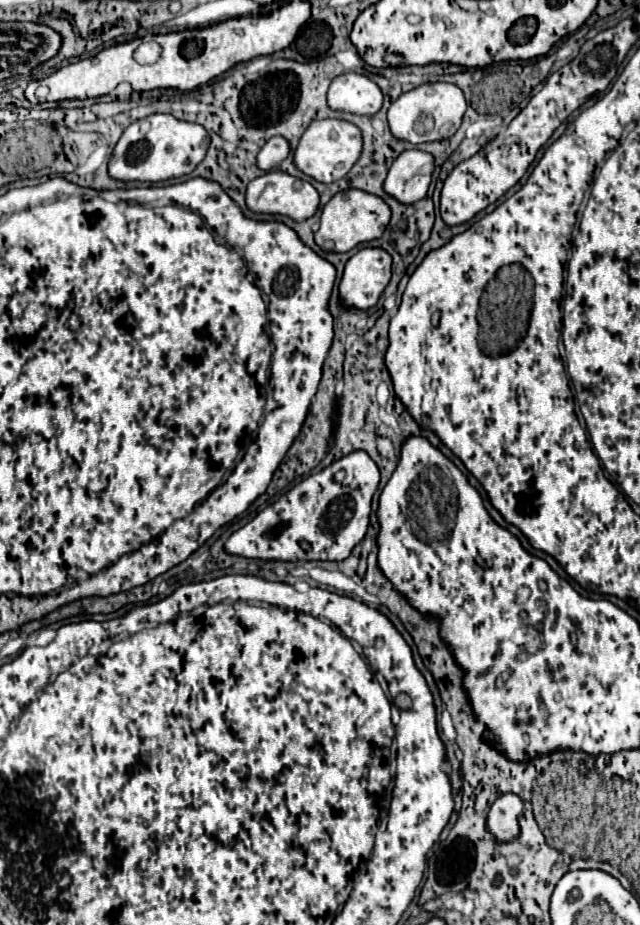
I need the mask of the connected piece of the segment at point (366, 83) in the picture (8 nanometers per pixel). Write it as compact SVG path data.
M349 72L331 82L327 92L327 106L331 110L373 116L383 106L383 94L379 86L367 76Z

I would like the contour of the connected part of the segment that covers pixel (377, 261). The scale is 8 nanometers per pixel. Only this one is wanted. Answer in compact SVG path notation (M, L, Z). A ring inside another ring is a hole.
M363 248L345 264L339 282L343 308L367 310L377 304L391 278L391 256L381 248Z

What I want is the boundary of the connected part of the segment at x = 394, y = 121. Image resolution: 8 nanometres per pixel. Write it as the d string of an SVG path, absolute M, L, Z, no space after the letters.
M435 82L435 84L421 84L405 94L401 94L389 108L387 112L387 122L391 128L391 134L399 140L407 140L411 144L421 144L421 142L435 142L435 140L445 140L451 138L457 128L461 126L463 114L465 114L465 96L461 88L455 84L445 84L445 82Z

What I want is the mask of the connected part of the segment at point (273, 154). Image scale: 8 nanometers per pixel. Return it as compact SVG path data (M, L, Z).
M275 136L257 154L257 166L261 170L269 172L269 170L277 168L287 158L287 154L289 154L289 142L281 136Z

